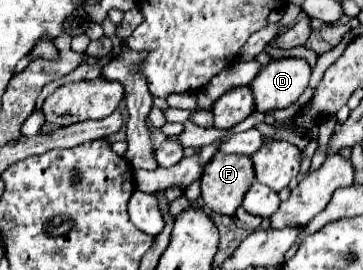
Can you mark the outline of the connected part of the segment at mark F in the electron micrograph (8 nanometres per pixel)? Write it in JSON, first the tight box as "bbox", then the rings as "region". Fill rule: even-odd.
{"bbox":[202,154,254,216],"region":[[[214,154],[202,174],[202,200],[218,214],[232,216],[254,182],[254,166],[242,154]]]}

